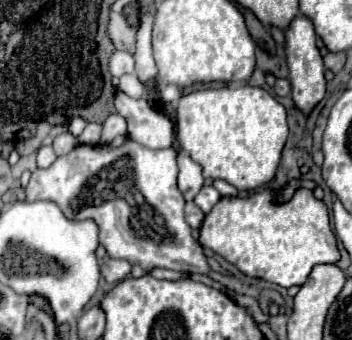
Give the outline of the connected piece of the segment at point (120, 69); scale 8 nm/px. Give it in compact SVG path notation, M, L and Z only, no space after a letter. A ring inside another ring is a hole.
M114 51L114 53L110 55L108 67L110 67L110 73L112 73L114 77L132 73L132 71L134 71L134 57L132 57L130 53L126 53L126 51Z

